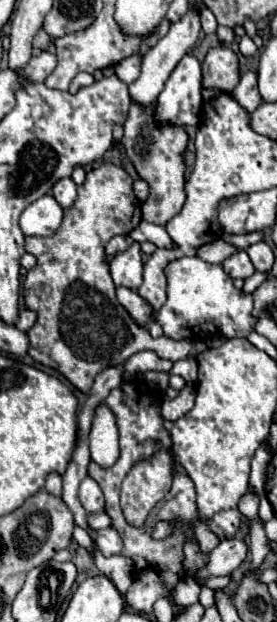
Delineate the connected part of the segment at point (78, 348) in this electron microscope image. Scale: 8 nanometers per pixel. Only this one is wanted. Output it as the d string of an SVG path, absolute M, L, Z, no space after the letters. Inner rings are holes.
M100 164L86 172L86 180L78 186L76 202L64 210L60 228L46 238L28 236L24 250L36 258L36 266L28 270L24 280L24 302L36 312L36 324L26 332L30 340L28 354L64 374L78 390L88 392L94 384L94 376L114 364L124 364L132 354L140 350L154 350L166 360L198 358L208 346L198 340L172 340L160 336L158 340L140 328L128 312L116 300L116 286L110 278L106 260L106 242L114 234L128 234L142 220L140 202L132 190L132 178L114 164ZM88 288L88 290L70 290Z

